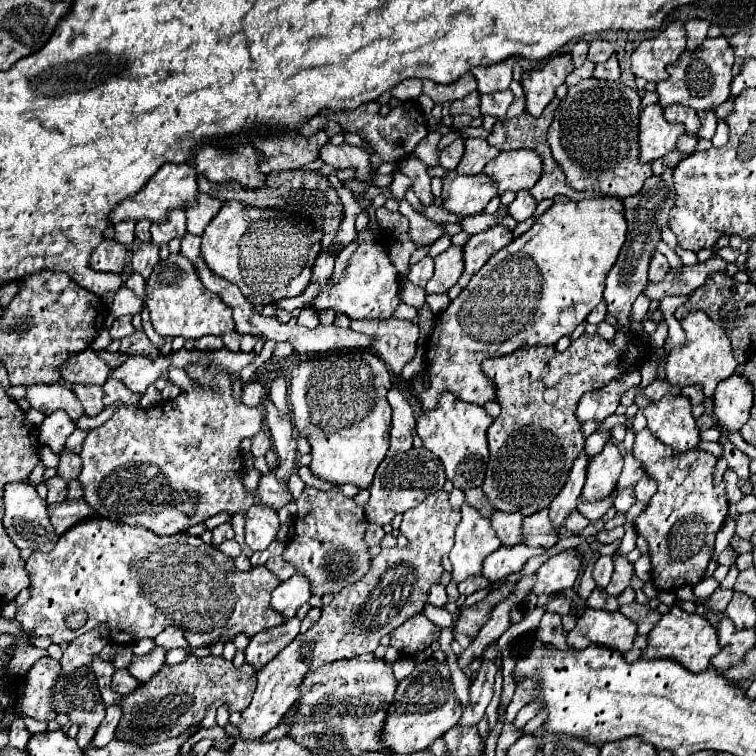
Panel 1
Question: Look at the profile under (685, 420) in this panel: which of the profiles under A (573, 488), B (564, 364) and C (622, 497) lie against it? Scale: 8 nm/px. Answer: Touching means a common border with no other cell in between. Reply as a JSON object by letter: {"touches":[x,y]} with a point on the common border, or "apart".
{"A":"apart","B":"apart","C":"apart"}

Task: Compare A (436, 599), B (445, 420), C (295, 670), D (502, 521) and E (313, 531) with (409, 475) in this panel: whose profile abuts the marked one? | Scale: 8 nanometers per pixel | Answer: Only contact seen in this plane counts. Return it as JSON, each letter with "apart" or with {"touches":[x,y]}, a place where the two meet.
{"A":"apart","B":{"touches":[438,459]},"C":{"touches":[422,501]},"D":"apart","E":{"touches":[365,516]}}

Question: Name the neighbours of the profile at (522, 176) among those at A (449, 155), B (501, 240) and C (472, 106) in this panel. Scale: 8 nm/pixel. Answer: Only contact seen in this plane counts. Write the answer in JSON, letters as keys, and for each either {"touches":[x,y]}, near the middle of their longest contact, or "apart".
{"A":"apart","B":"apart","C":"apart"}

